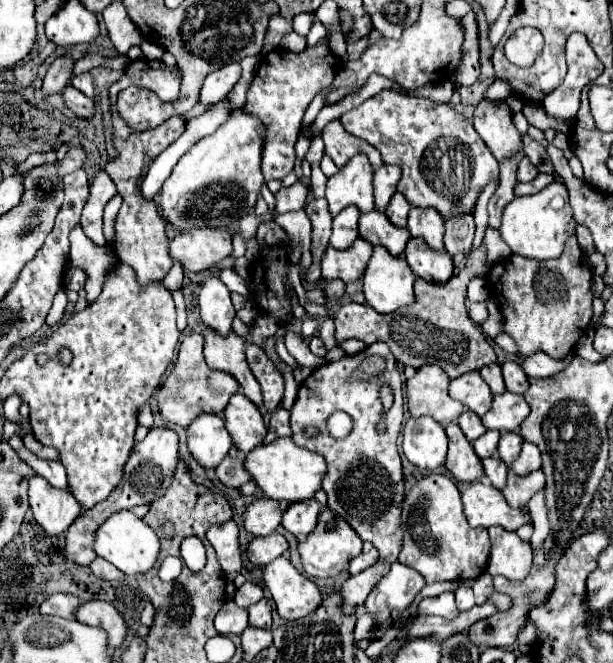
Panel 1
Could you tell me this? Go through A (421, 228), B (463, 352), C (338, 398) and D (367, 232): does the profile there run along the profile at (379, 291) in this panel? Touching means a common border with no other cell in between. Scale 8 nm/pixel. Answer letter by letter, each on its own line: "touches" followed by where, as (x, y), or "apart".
A: apart
B: touches (396, 308)
C: apart
D: touches (388, 250)

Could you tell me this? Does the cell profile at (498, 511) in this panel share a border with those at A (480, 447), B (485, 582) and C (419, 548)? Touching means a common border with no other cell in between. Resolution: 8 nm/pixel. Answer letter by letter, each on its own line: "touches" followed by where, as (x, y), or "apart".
A: apart
B: apart
C: touches (465, 515)

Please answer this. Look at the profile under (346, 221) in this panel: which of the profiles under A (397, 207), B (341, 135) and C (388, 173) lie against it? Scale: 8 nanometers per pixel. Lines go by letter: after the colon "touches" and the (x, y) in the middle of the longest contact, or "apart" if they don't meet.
A: apart
B: apart
C: apart

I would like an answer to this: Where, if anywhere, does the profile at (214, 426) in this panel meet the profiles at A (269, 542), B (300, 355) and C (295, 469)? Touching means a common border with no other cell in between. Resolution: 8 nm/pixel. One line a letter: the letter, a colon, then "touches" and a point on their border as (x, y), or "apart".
A: apart
B: apart
C: apart

